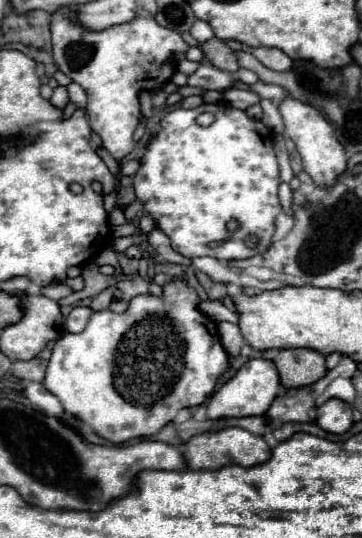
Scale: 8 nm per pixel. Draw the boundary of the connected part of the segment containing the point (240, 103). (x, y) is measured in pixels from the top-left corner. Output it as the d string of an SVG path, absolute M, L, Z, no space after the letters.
M229 88L229 90L225 90L223 98L225 98L225 102L229 106L239 108L239 110L245 110L245 108L249 108L249 106L253 106L253 104L259 102L259 96L255 92L241 90L241 88Z

